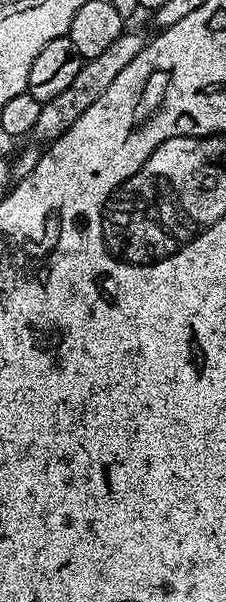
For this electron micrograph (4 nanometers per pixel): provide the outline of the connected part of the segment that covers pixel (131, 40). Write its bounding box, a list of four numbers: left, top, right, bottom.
[32,31,146,143]

